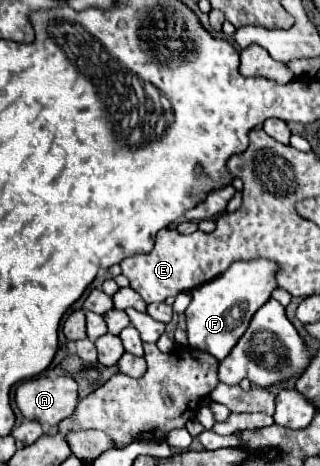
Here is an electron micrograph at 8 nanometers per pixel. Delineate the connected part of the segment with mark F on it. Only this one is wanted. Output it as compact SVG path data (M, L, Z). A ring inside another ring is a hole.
M254 259L246 263L242 261L234 263L234 267L224 271L218 279L196 287L192 291L192 303L186 309L188 345L222 361L246 331L252 315L270 299L270 293L278 287L274 273L276 267L268 259Z

